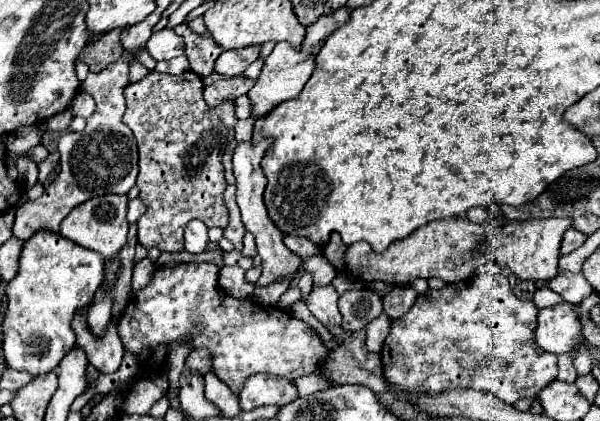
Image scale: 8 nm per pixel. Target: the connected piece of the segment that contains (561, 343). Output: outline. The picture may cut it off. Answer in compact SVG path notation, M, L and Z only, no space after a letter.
M559 303L539 311L539 325L535 341L547 353L567 353L575 345L583 343L581 323L571 303Z

